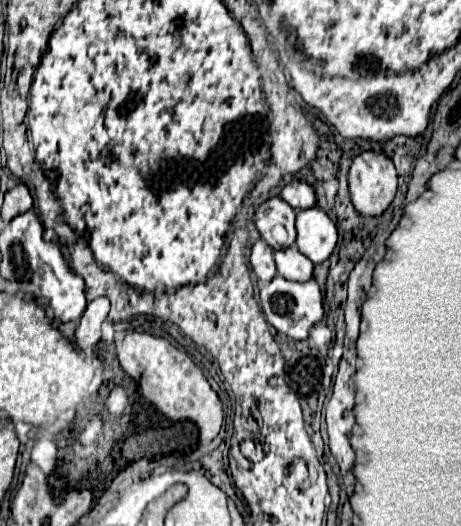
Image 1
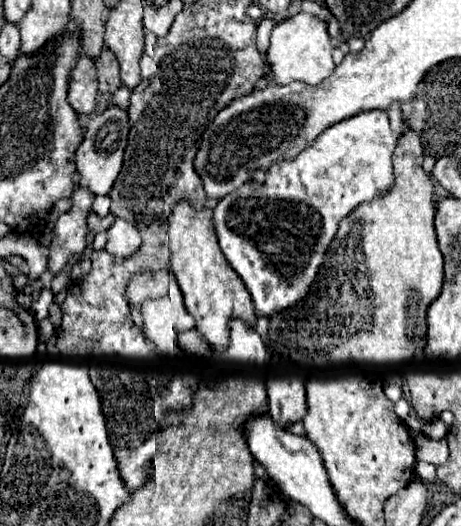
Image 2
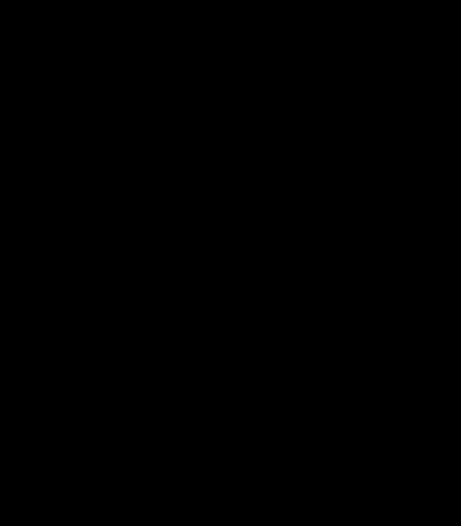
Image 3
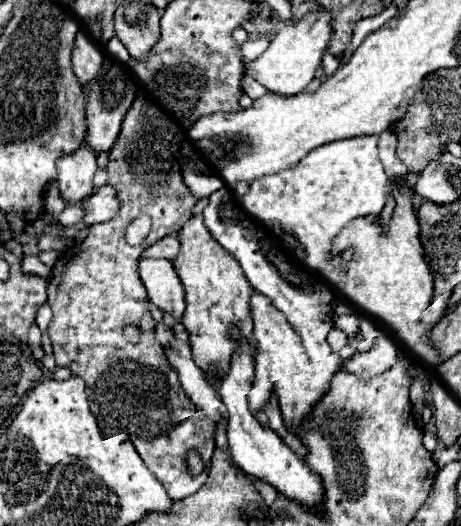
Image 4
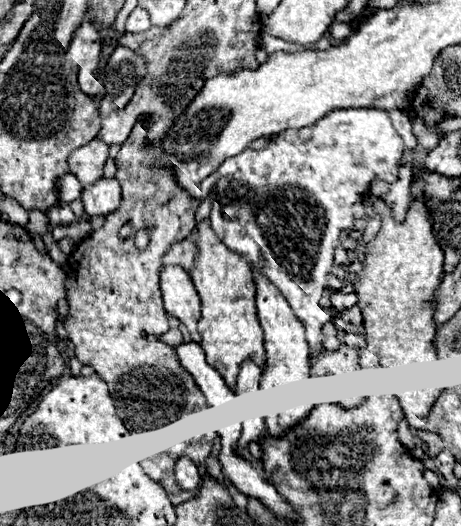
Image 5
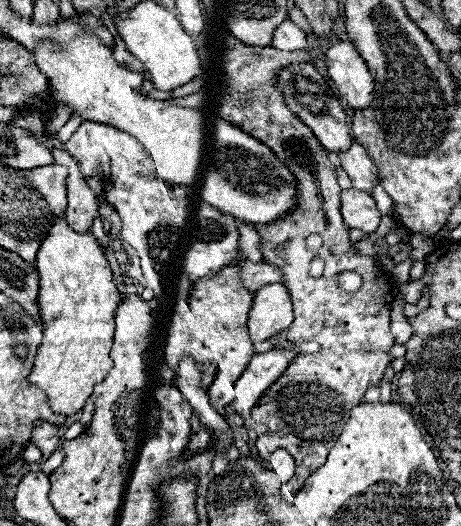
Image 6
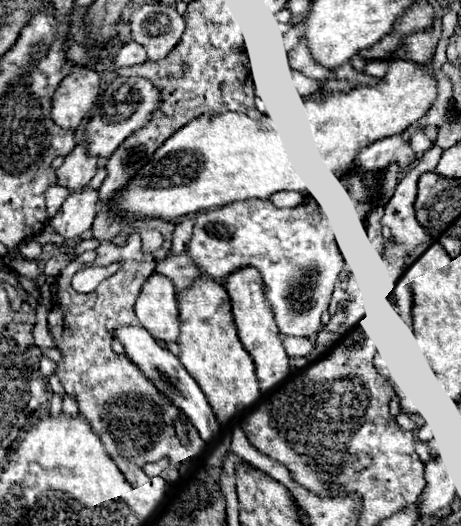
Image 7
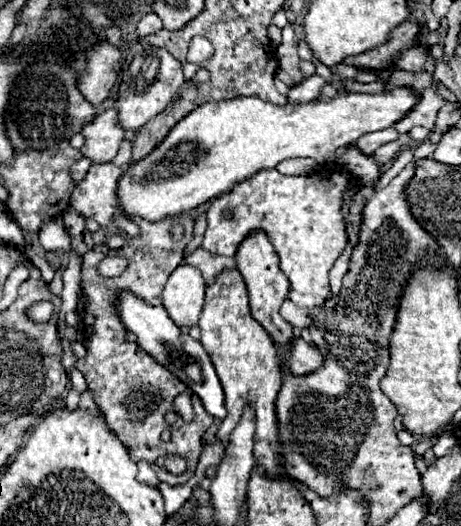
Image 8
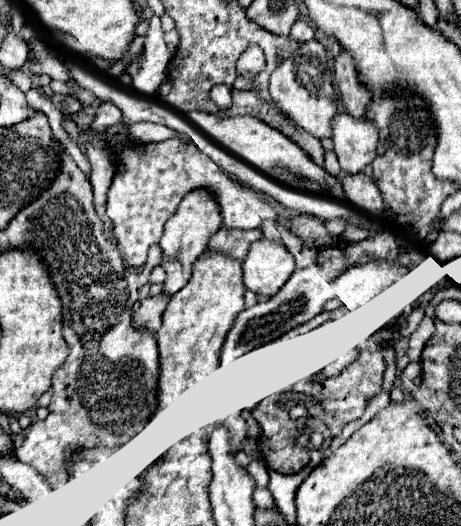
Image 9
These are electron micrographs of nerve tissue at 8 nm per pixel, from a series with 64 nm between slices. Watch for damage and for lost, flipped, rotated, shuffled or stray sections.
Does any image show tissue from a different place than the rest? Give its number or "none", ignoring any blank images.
1

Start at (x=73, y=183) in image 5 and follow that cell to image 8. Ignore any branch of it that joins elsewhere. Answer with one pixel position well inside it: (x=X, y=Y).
(x=79, y=172)

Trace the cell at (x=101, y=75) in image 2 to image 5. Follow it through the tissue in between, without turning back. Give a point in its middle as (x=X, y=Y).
(x=106, y=3)

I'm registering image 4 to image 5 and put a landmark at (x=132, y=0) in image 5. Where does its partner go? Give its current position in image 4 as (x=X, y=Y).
(x=112, y=26)

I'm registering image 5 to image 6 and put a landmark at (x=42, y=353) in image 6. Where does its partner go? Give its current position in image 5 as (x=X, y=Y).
(x=438, y=341)

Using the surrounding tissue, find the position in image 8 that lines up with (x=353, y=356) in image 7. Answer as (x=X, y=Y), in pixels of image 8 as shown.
(x=358, y=376)

